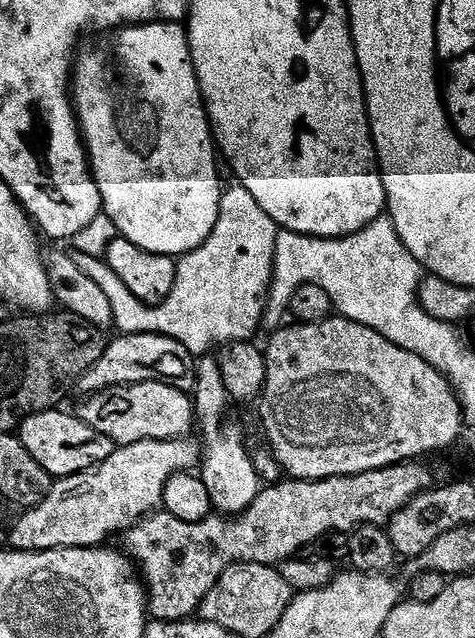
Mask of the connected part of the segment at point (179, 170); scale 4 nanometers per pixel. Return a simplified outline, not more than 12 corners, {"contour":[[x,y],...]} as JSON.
{"contour":[[179,23],[75,53],[70,95],[123,239],[173,258],[220,172]]}

